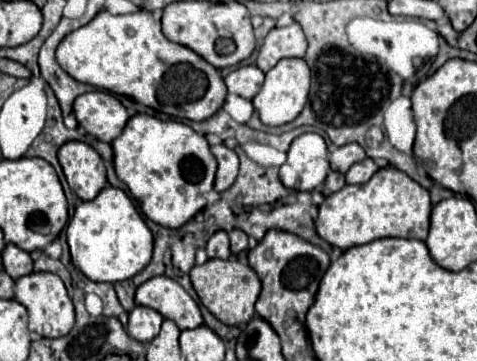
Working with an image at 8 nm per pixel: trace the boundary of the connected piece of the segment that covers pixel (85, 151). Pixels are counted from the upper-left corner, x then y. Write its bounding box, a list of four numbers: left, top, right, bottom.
[59,141,105,201]

